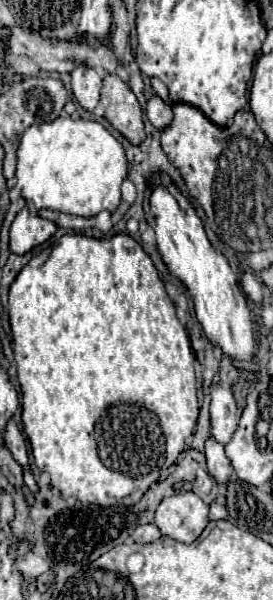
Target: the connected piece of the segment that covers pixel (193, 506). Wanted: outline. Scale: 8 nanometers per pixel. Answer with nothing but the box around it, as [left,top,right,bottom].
[155,492,209,544]

